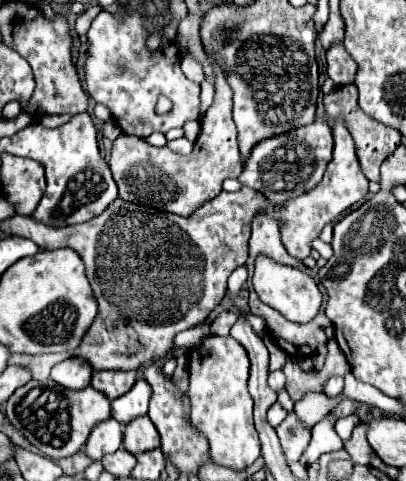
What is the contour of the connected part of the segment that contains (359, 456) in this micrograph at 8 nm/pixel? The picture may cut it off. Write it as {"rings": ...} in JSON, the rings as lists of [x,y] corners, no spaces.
{"rings":[[[360,423],[354,431],[352,431],[352,437],[345,441],[344,449],[350,453],[352,461],[354,463],[360,463],[360,465],[370,465],[370,459],[374,455],[370,443],[366,441],[366,431],[368,431],[368,425],[366,423]]]}

